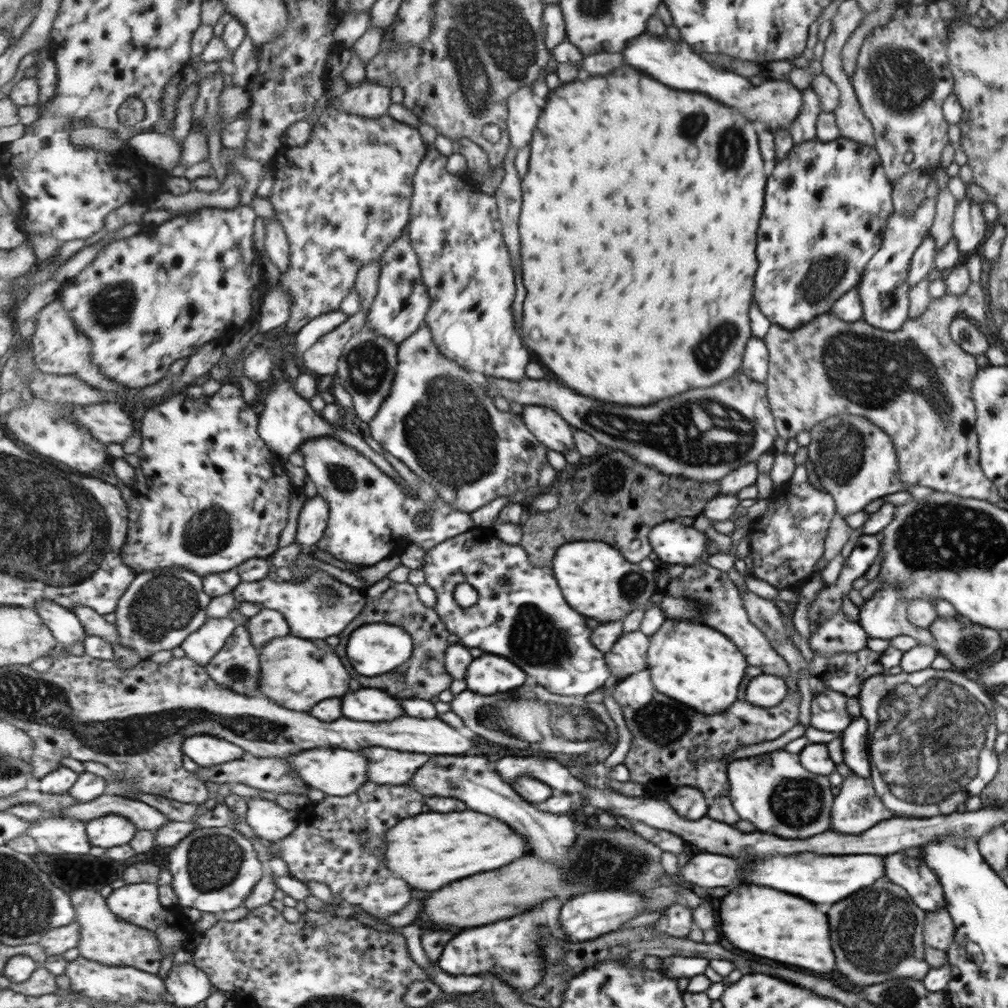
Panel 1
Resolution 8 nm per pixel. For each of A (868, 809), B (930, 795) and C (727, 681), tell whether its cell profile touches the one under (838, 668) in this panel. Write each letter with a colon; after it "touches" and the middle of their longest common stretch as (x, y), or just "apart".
A: apart
B: touches (864, 679)
C: apart

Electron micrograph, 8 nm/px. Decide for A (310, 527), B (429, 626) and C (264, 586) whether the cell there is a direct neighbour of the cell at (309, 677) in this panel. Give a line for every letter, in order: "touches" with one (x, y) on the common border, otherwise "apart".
A: apart
B: touches (342, 664)
C: touches (302, 636)

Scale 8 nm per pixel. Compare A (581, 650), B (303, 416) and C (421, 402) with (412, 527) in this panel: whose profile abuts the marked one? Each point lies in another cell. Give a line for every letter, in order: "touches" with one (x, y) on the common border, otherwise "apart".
A: touches (448, 539)
B: touches (314, 438)
C: touches (452, 505)

